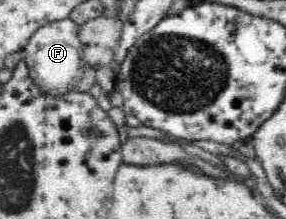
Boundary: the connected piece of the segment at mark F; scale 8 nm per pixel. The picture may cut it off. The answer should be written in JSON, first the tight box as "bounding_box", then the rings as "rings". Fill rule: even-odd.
{"bounding_box":[24,18,85,95],"rings":[[[70,18],[46,23],[37,29],[24,49],[24,60],[30,77],[42,91],[48,95],[62,95],[62,93],[74,91],[76,83],[82,77],[85,62],[81,53],[82,43],[77,23]]]}

